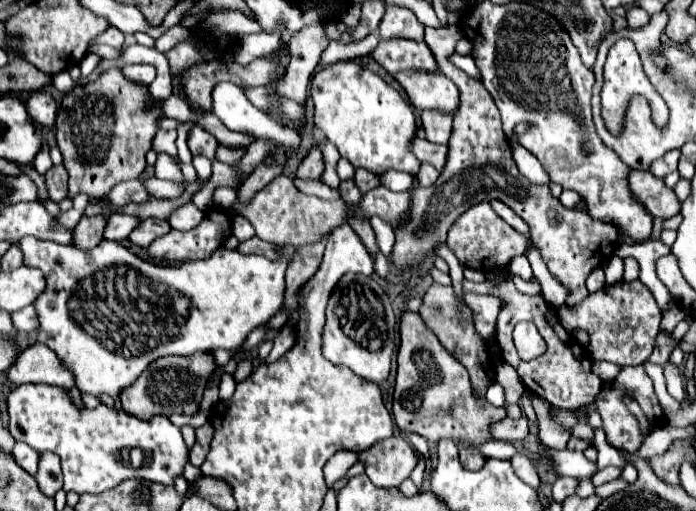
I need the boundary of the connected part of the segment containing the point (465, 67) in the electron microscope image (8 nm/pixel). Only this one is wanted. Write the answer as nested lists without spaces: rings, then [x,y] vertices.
[[[453,52],[453,54],[449,56],[449,60],[451,60],[451,64],[455,64],[455,66],[457,66],[457,68],[461,68],[463,72],[467,72],[469,76],[479,78],[479,74],[477,74],[477,66],[475,66],[475,62],[473,62],[473,58],[471,58],[471,56],[461,56],[461,54]]]

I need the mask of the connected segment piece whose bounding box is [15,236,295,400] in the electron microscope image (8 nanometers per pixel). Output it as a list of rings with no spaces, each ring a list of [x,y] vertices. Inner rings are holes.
[[[25,236],[15,246],[23,252],[23,264],[27,268],[37,268],[43,272],[43,278],[47,282],[45,290],[35,298],[33,306],[39,320],[37,330],[37,342],[49,346],[61,364],[73,372],[75,386],[81,394],[101,396],[109,394],[113,400],[121,396],[121,392],[131,386],[137,376],[157,358],[169,356],[169,354],[181,354],[191,356],[197,350],[213,352],[217,348],[233,350],[239,348],[241,342],[247,338],[247,334],[269,320],[281,304],[283,304],[283,290],[285,290],[285,270],[289,266],[289,260],[295,254],[293,246],[283,246],[279,260],[269,260],[259,254],[239,254],[237,250],[217,248],[211,258],[197,260],[197,262],[185,262],[181,266],[157,266],[151,264],[137,254],[133,254],[127,246],[111,240],[103,240],[93,250],[79,250],[75,246],[61,246],[55,242],[41,242],[37,238]],[[111,266],[133,266],[141,276],[161,282],[171,290],[171,298],[165,290],[163,296],[159,296],[157,304],[147,302],[141,296],[121,296],[117,290],[107,294],[105,290],[99,294],[95,288],[91,292],[91,284],[109,284],[105,282],[105,276],[93,276],[93,272],[103,272]]]

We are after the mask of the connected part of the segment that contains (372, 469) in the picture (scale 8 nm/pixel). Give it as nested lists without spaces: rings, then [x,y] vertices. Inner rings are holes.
[[[391,436],[363,450],[359,460],[365,464],[365,474],[375,486],[391,488],[411,476],[419,462],[419,454],[413,452],[403,438]]]

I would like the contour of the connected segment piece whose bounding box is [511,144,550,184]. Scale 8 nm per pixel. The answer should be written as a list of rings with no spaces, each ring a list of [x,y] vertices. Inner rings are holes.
[[[511,144],[511,152],[513,152],[513,160],[517,162],[517,168],[519,168],[531,182],[549,184],[550,179],[547,178],[547,174],[543,172],[539,160],[537,160],[529,150],[525,150],[525,148],[519,146],[519,144]]]

